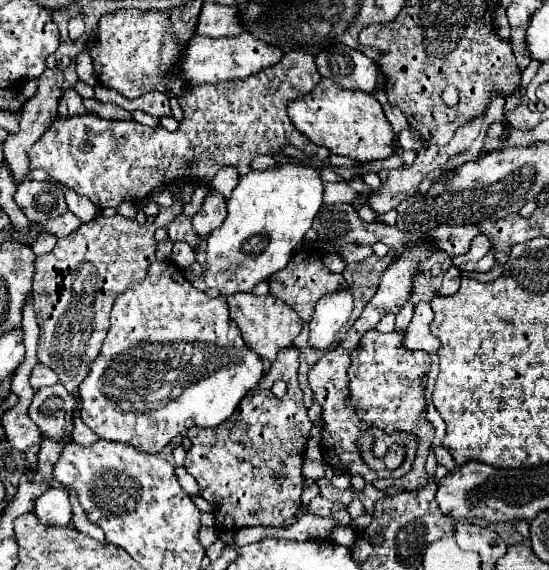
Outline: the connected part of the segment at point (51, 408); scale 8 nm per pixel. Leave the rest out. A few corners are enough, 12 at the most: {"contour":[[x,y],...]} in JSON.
{"contour":[[63,383],[35,393],[29,417],[45,437],[71,435],[75,395]]}

